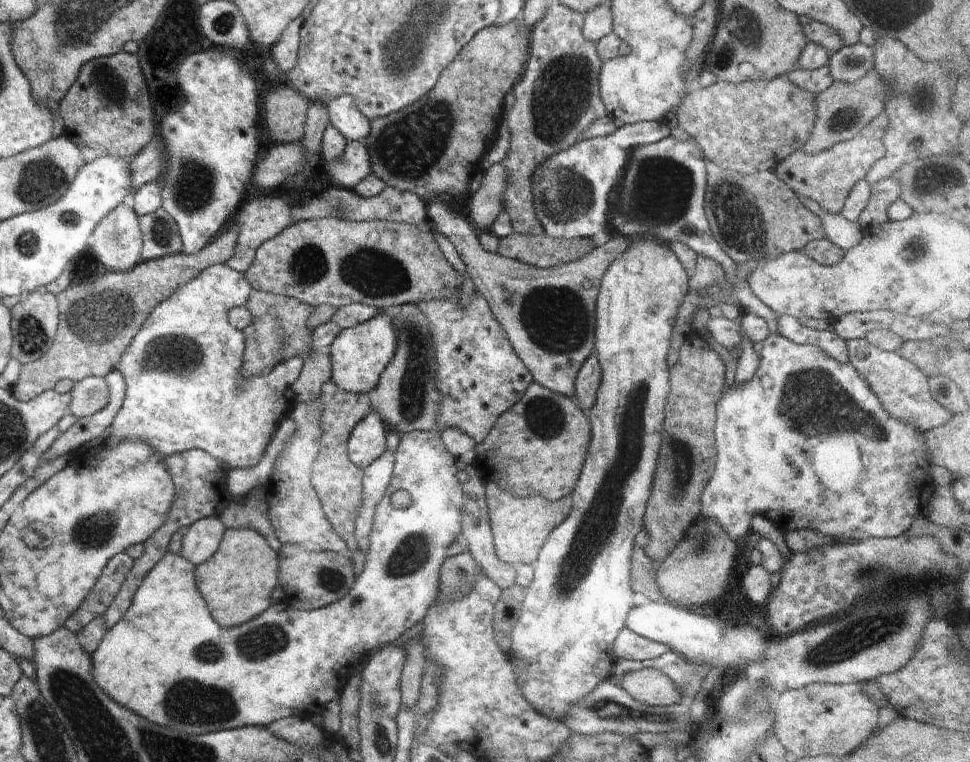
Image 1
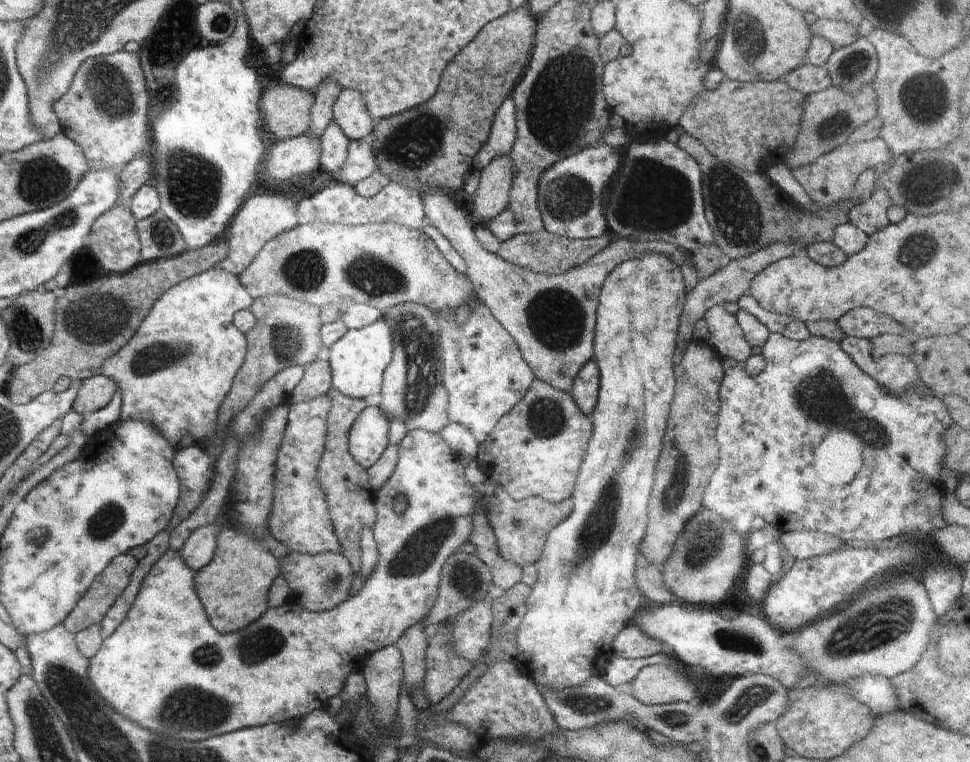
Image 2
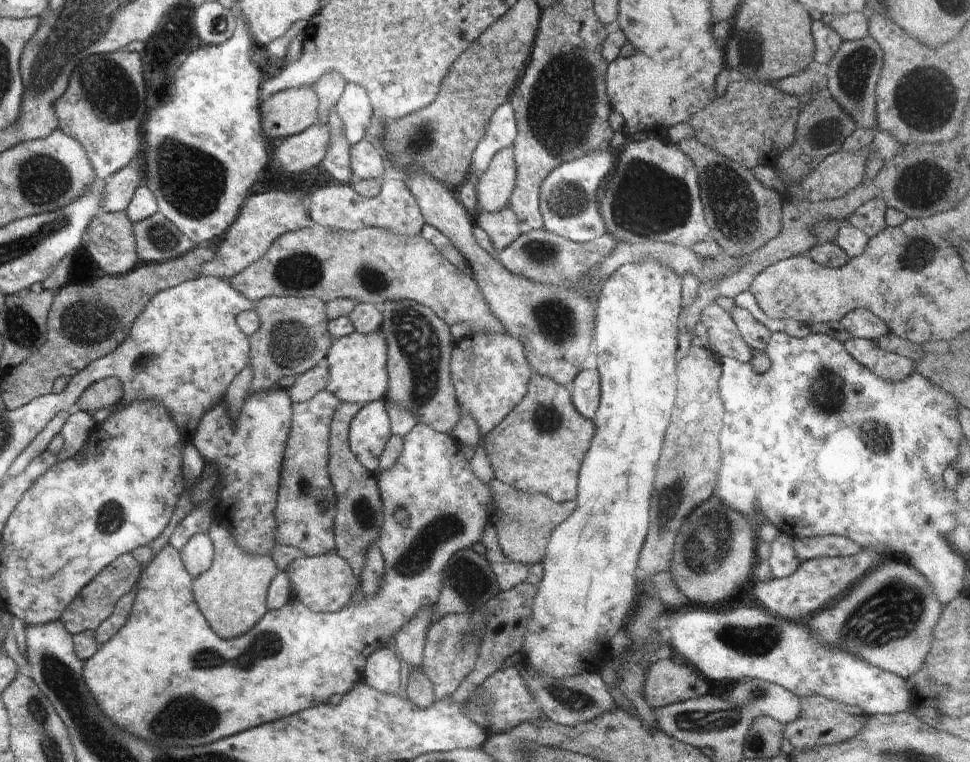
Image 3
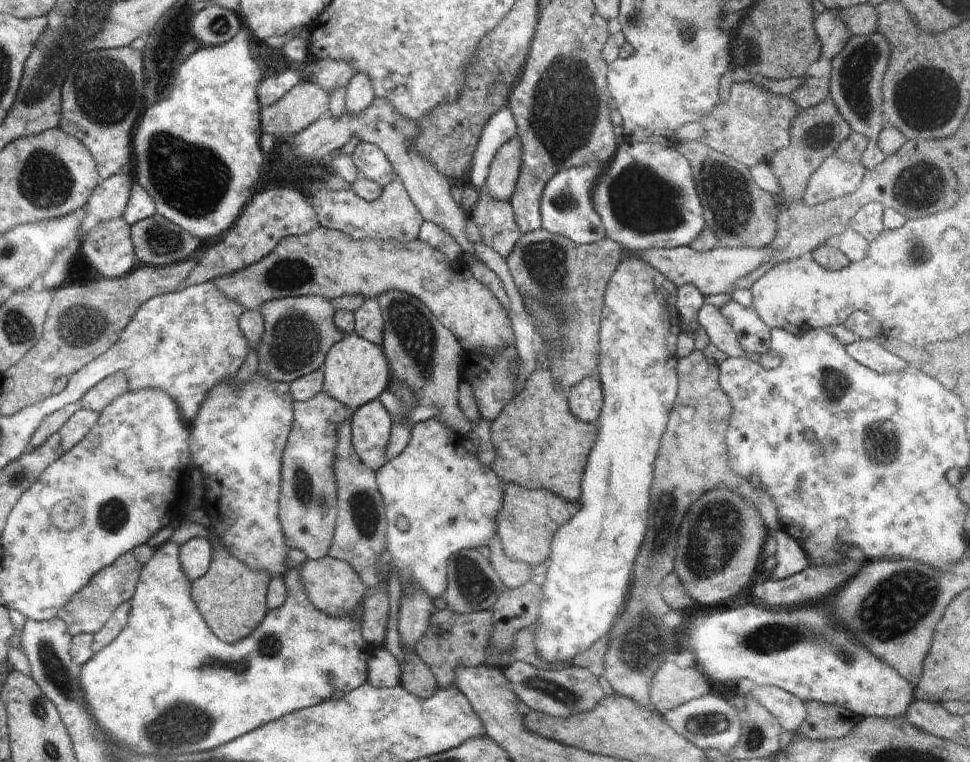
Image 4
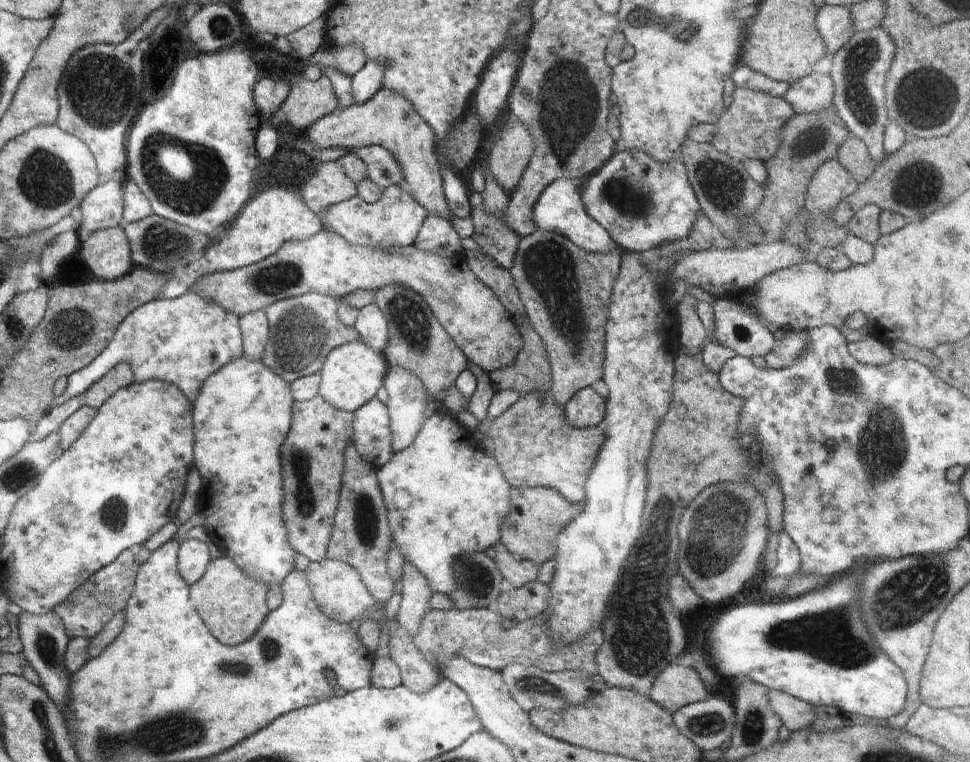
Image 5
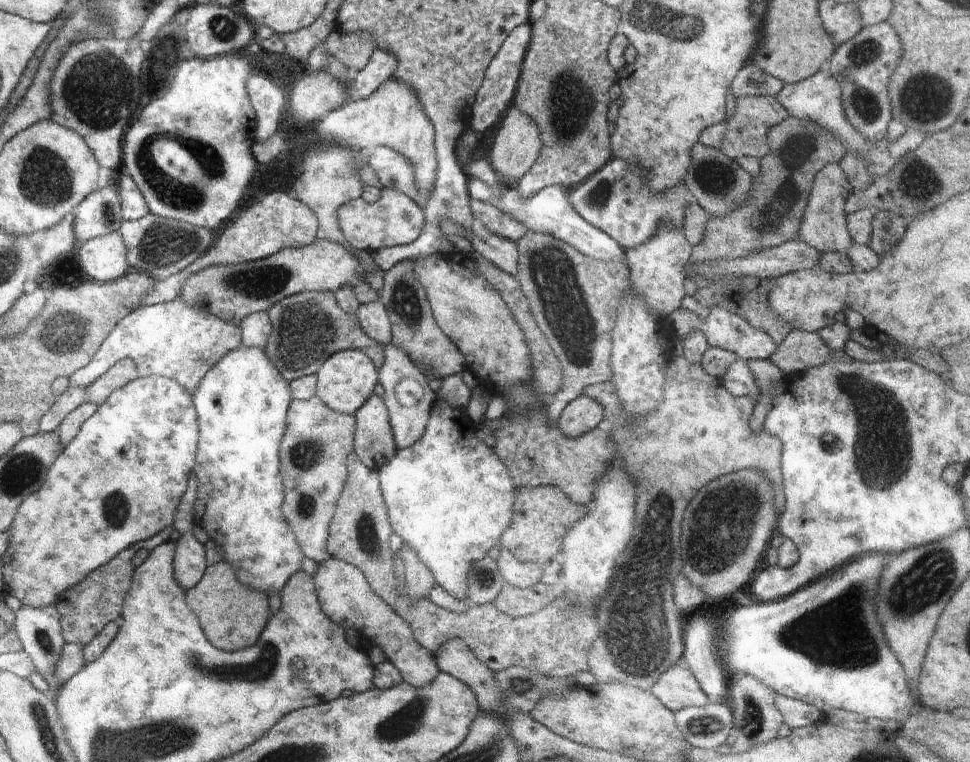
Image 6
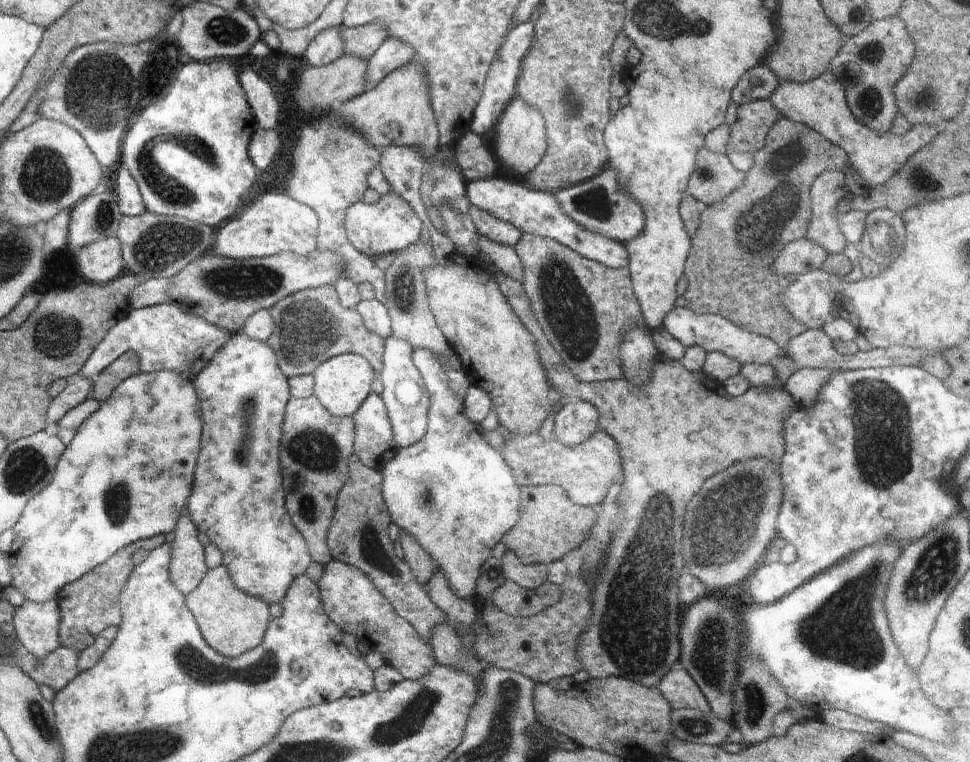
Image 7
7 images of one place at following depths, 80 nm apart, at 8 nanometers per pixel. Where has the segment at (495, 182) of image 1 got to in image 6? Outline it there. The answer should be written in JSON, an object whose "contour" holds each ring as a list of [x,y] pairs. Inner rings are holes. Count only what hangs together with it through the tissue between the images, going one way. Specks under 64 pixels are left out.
{"contour":[[[512,104],[506,116],[502,118],[492,148],[489,152],[489,161],[495,171],[501,176],[505,184],[516,185],[539,157],[543,142],[540,136],[540,129],[531,116],[524,114],[516,105]]]}

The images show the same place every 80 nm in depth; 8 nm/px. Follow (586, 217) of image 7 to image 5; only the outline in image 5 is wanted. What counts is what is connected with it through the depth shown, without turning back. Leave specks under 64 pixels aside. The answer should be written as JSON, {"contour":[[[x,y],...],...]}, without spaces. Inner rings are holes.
{"contour":[[[637,150],[614,152],[606,164],[583,180],[580,200],[588,216],[608,231],[618,248],[637,253],[674,241],[682,242],[691,233],[696,215],[702,210],[680,159],[659,163],[644,151]]]}

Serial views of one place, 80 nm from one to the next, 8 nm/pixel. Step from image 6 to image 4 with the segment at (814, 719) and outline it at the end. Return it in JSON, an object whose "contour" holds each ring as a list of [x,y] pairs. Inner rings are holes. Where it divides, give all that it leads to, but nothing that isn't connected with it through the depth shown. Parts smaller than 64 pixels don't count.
{"contour":[[[758,687],[750,694],[756,697],[780,723],[784,731],[796,733],[806,720],[805,704],[793,694],[776,687]]]}

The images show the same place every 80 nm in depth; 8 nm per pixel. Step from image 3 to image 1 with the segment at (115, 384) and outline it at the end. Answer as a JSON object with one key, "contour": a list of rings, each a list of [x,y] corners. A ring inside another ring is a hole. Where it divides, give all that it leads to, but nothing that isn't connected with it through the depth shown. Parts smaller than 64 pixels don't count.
{"contour":[[[87,377],[76,382],[71,394],[71,404],[66,413],[76,419],[90,417],[109,404],[109,394],[104,377]]]}

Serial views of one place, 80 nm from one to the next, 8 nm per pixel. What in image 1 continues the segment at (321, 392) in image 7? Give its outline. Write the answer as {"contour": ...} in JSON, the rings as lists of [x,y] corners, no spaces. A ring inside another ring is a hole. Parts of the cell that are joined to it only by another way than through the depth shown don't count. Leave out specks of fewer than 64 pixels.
{"contour":[[[382,310],[367,322],[342,329],[331,347],[328,355],[331,359],[331,382],[346,393],[368,394],[377,388],[383,371],[390,365],[397,350],[392,313]]]}

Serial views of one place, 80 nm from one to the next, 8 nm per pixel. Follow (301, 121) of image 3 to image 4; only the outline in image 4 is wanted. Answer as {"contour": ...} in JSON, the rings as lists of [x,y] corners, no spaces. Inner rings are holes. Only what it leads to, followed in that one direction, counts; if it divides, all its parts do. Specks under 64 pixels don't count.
{"contour":[[[308,80],[293,86],[275,105],[262,110],[262,130],[276,138],[278,134],[298,134],[308,128],[314,121],[331,115],[329,107],[330,93],[318,83]]]}

